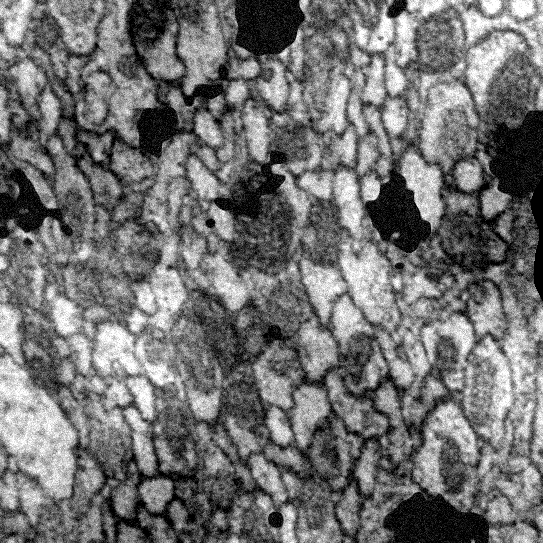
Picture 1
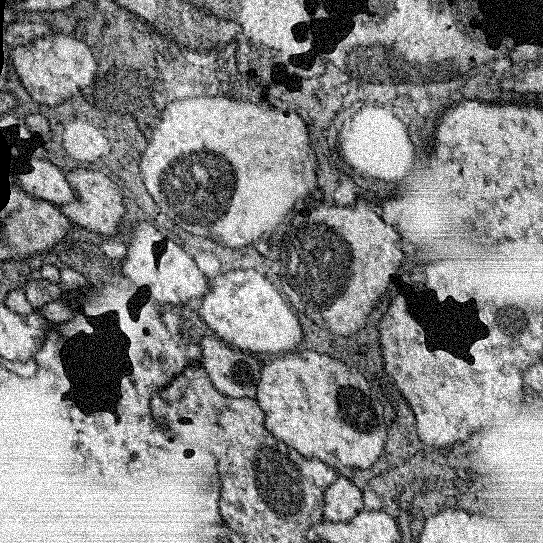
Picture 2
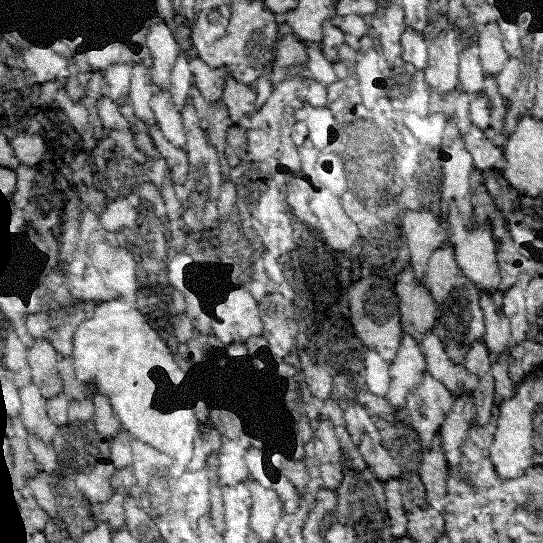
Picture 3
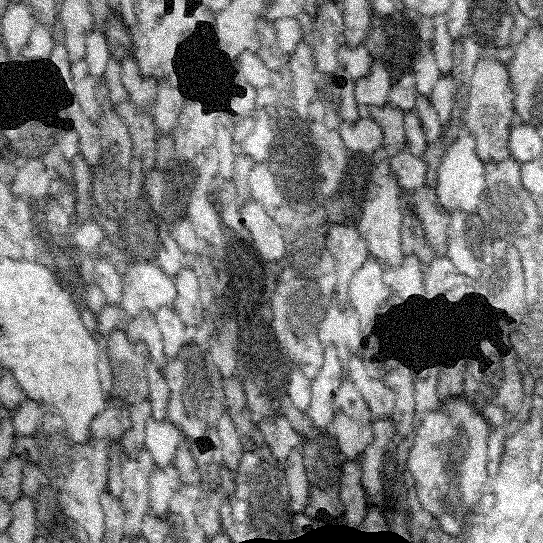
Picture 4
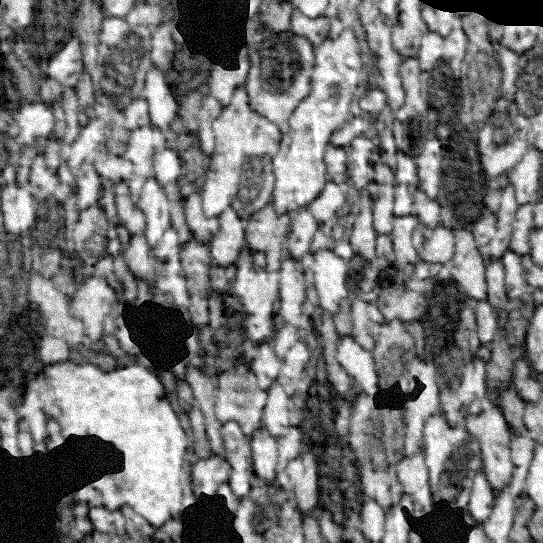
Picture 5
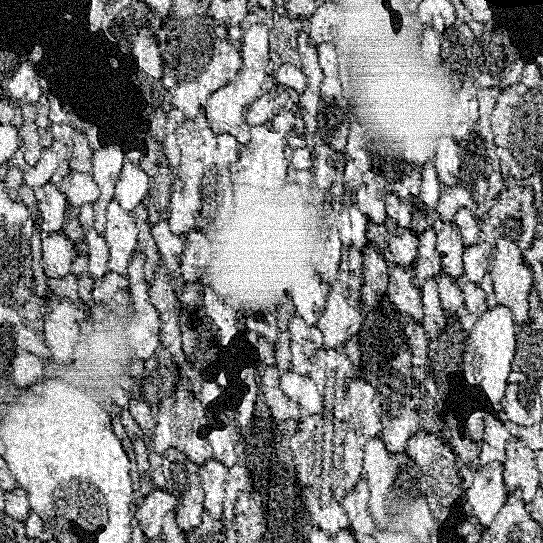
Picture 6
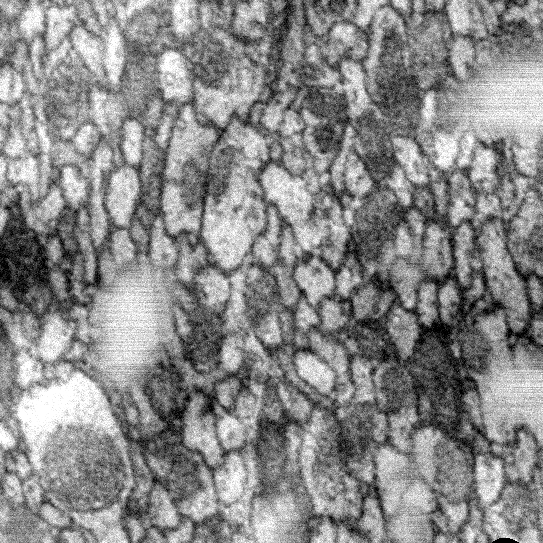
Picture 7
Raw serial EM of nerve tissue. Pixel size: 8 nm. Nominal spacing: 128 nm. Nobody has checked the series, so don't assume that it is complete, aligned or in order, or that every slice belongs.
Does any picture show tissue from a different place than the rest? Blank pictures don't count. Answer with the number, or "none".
2

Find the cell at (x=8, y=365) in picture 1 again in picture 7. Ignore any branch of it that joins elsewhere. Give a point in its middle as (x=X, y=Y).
(x=74, y=444)

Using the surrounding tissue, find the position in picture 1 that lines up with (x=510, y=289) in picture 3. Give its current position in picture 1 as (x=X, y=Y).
(x=415, y=351)

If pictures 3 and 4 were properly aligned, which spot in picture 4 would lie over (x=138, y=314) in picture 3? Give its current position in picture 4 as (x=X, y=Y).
(x=43, y=265)

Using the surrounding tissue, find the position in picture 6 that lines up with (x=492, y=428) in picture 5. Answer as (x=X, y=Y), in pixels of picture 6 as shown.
(x=433, y=428)

